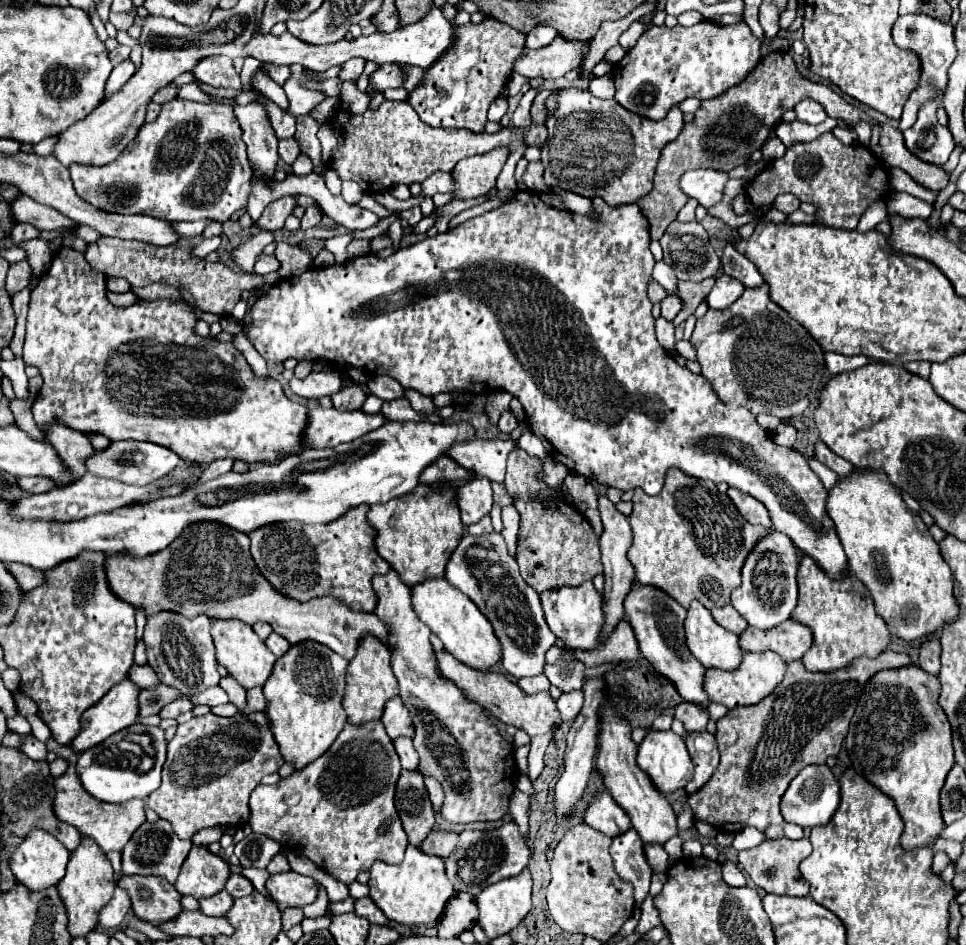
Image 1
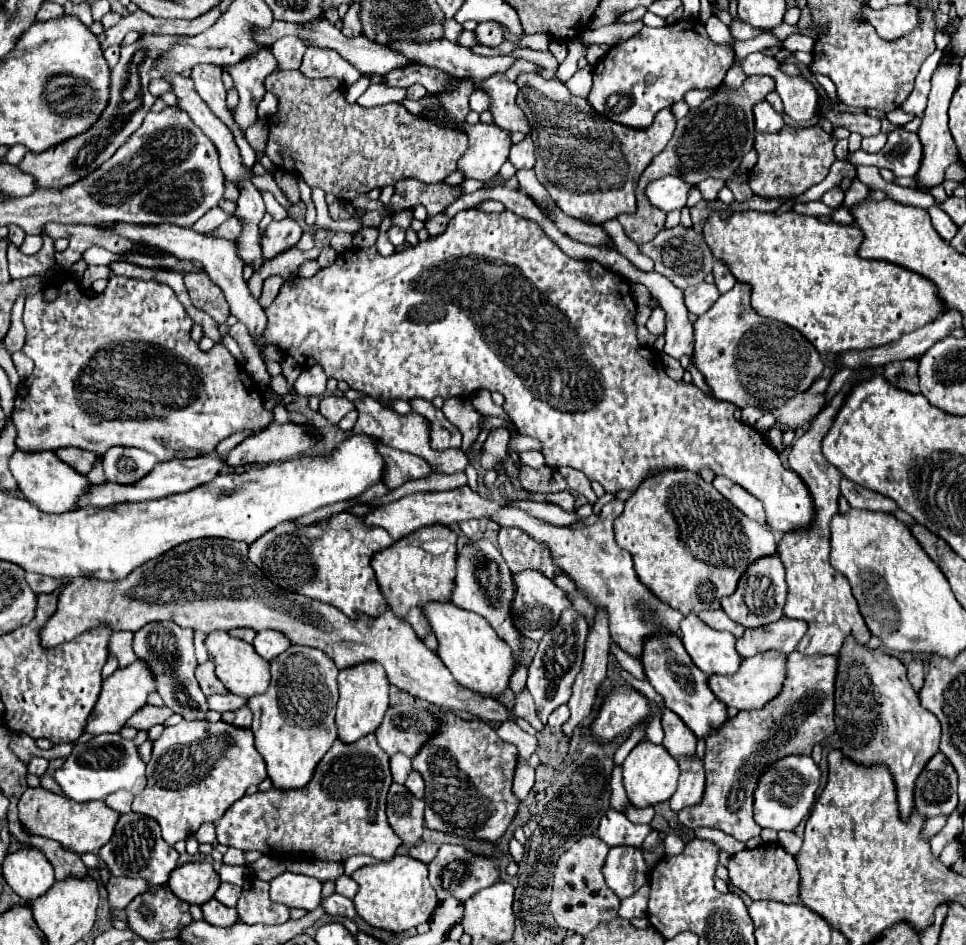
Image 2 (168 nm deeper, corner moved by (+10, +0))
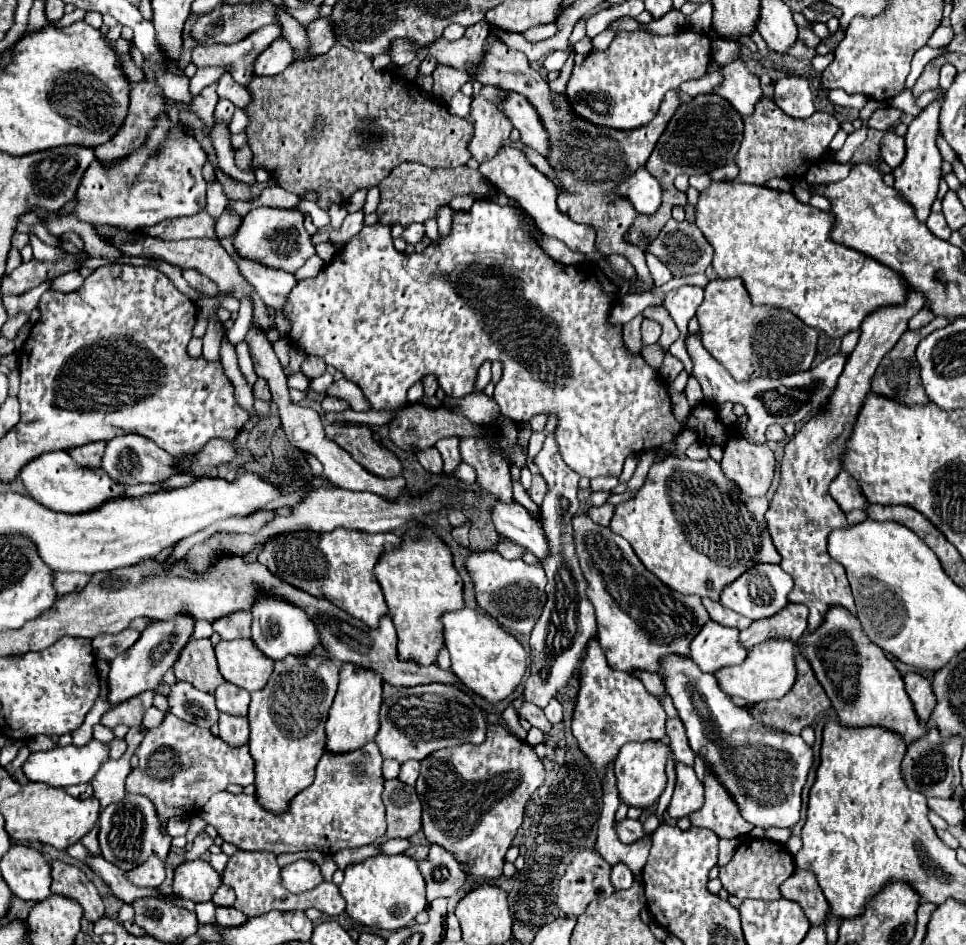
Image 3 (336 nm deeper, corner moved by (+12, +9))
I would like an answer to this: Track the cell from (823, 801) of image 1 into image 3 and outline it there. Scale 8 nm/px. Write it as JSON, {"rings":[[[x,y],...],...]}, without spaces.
{"rings":[[[666,657],[666,659],[662,661],[662,677],[664,677],[664,683],[666,683],[666,693],[672,697],[674,707],[676,707],[676,711],[678,711],[678,717],[682,719],[682,723],[684,723],[684,727],[686,727],[686,735],[688,735],[688,741],[690,741],[692,751],[694,751],[696,755],[700,755],[700,757],[704,759],[704,765],[706,765],[716,777],[722,779],[722,785],[726,785],[726,789],[730,789],[730,793],[734,795],[734,801],[738,801],[738,811],[742,813],[742,817],[744,817],[748,823],[752,823],[754,827],[762,827],[762,829],[770,829],[770,827],[794,827],[794,825],[798,823],[798,819],[800,819],[800,793],[802,793],[802,787],[804,787],[804,783],[806,783],[808,769],[812,767],[812,749],[810,749],[810,745],[806,745],[800,735],[782,733],[782,731],[778,731],[778,729],[770,729],[770,727],[754,721],[754,717],[750,717],[750,713],[748,713],[746,709],[736,707],[736,705],[730,701],[730,697],[718,687],[714,675],[702,673],[702,671],[698,669],[698,665],[696,665],[692,659],[688,659],[688,657]]]}

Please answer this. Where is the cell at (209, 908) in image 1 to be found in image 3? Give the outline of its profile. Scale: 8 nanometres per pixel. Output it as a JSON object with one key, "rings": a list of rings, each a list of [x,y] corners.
{"rings":[[[216,907],[216,923],[224,925],[224,927],[238,927],[242,925],[242,921],[246,921],[246,915],[240,913],[234,907]]]}

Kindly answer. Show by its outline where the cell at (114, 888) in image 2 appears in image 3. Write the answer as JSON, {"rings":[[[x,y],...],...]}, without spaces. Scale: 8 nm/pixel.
{"rings":[[[150,857],[146,863],[138,865],[136,869],[128,871],[128,879],[138,887],[160,887],[160,883],[166,879],[166,865],[158,857]]]}

